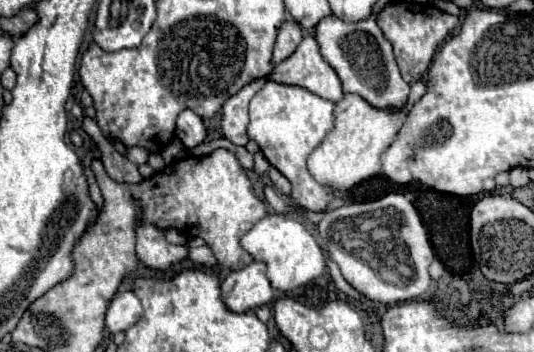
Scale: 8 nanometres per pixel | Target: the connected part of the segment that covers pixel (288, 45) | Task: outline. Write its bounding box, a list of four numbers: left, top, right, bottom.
[272,20,304,64]

